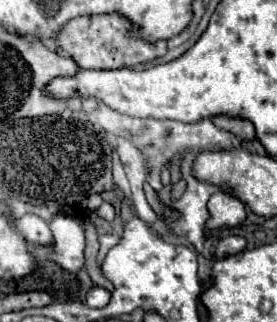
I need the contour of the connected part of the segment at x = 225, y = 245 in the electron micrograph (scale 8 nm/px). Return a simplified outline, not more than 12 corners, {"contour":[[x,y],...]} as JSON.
{"contour":[[245,238],[219,240],[215,248],[217,258],[243,252]]}

